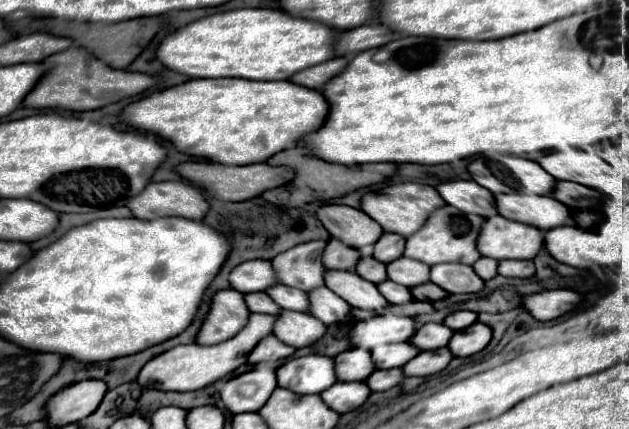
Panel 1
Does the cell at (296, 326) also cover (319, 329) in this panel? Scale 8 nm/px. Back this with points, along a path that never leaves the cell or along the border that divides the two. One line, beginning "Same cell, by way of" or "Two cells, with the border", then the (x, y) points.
Same cell, by way of (307, 331)

